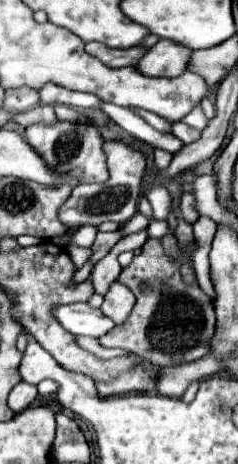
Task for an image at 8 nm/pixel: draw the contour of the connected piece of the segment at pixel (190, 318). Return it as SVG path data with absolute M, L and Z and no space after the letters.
M148 239L142 247L142 253L132 259L128 267L122 269L118 281L130 287L136 295L136 305L130 313L130 317L122 323L116 325L110 333L106 333L100 339L102 347L120 347L126 349L128 353L136 353L142 359L158 365L158 367L176 367L184 363L192 363L196 359L202 359L204 355L210 353L210 339L216 331L216 321L212 321L212 305L210 297L198 287L198 285L186 285L180 277L180 265L184 259L184 247L180 245L180 257L172 261L166 255L166 249L162 247L160 239Z

